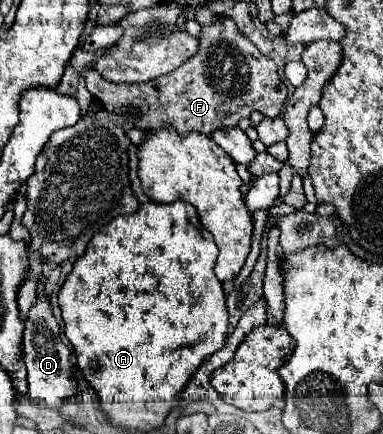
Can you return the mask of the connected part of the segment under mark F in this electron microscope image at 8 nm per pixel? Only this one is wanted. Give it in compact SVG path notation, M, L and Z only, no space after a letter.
M216 16L212 24L202 24L196 38L200 40L196 56L190 56L170 74L144 84L112 84L96 70L88 70L86 86L108 112L124 112L128 106L140 108L142 116L136 128L172 128L180 136L190 132L212 134L216 128L236 126L242 118L250 118L252 110L260 110L268 118L282 112L286 86L278 76L276 64L238 30L232 18Z

